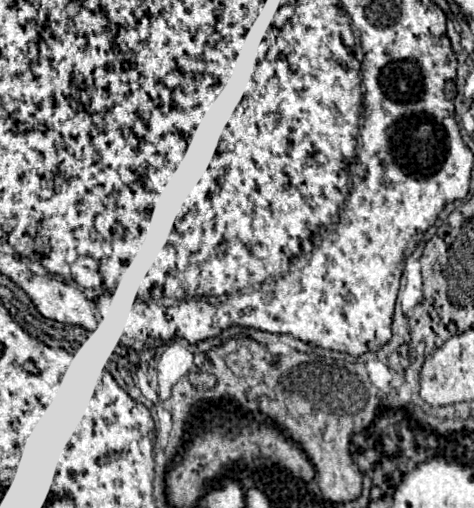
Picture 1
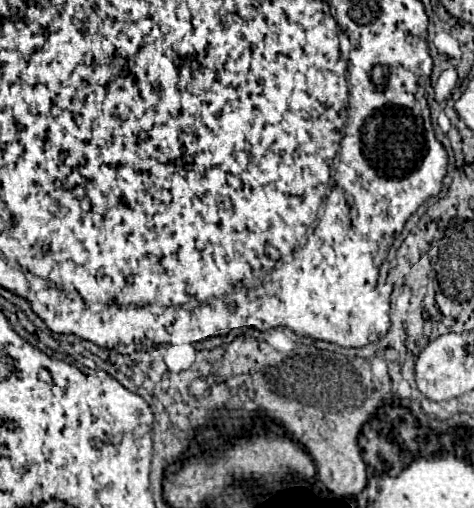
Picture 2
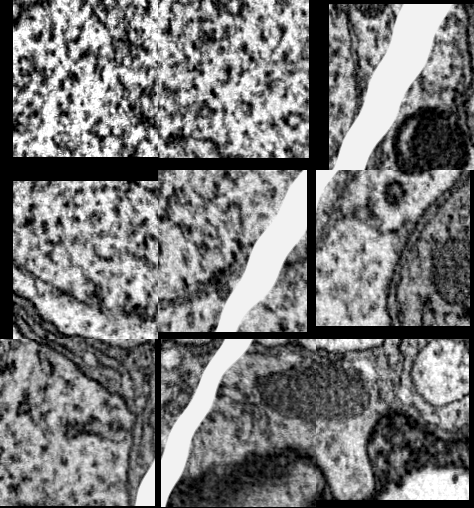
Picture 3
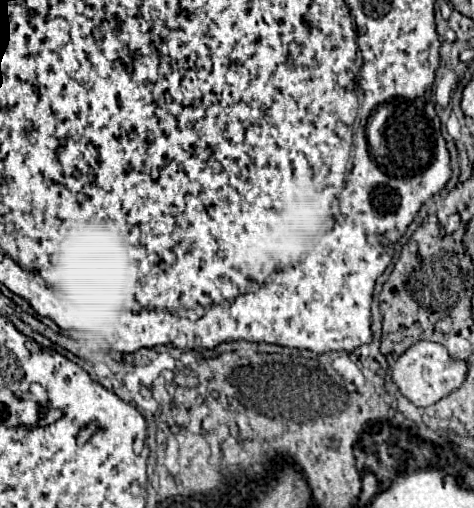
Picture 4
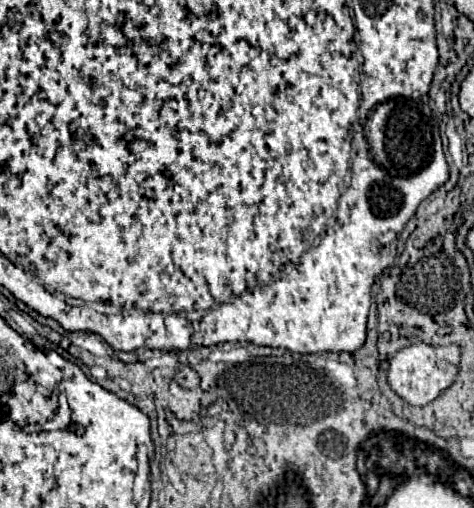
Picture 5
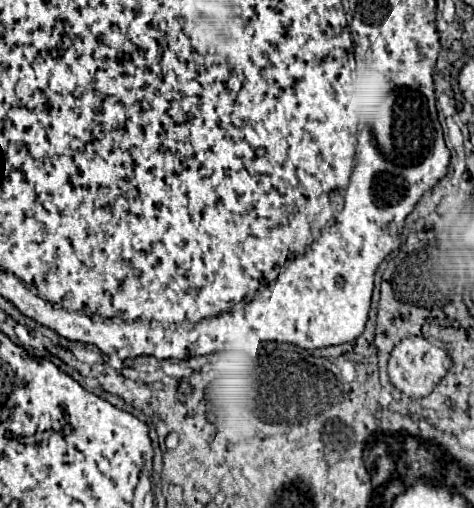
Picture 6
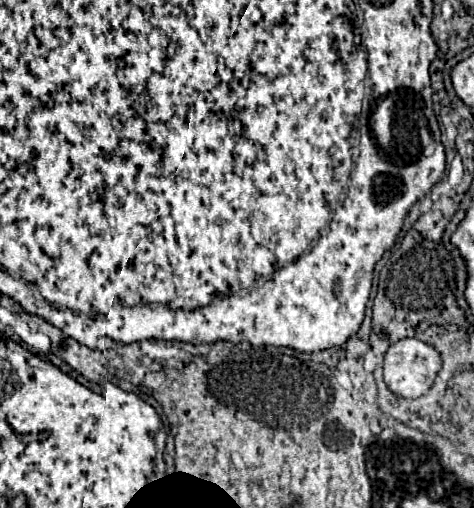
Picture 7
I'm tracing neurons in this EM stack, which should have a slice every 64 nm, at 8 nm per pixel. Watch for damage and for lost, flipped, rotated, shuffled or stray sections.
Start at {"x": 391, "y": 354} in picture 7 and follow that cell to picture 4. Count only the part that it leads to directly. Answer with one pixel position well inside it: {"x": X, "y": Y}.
{"x": 427, "y": 373}

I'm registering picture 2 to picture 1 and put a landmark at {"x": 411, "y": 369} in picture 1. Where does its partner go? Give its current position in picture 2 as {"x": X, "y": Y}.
{"x": 412, "y": 361}

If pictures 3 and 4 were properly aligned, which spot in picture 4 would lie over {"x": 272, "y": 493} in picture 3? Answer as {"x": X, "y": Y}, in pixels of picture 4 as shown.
{"x": 249, "y": 485}

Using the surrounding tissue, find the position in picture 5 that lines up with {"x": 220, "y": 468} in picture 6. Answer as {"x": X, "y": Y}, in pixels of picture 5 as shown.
{"x": 216, "y": 477}

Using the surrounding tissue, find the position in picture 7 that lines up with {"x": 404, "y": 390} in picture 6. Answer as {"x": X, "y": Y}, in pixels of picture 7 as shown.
{"x": 402, "y": 391}

